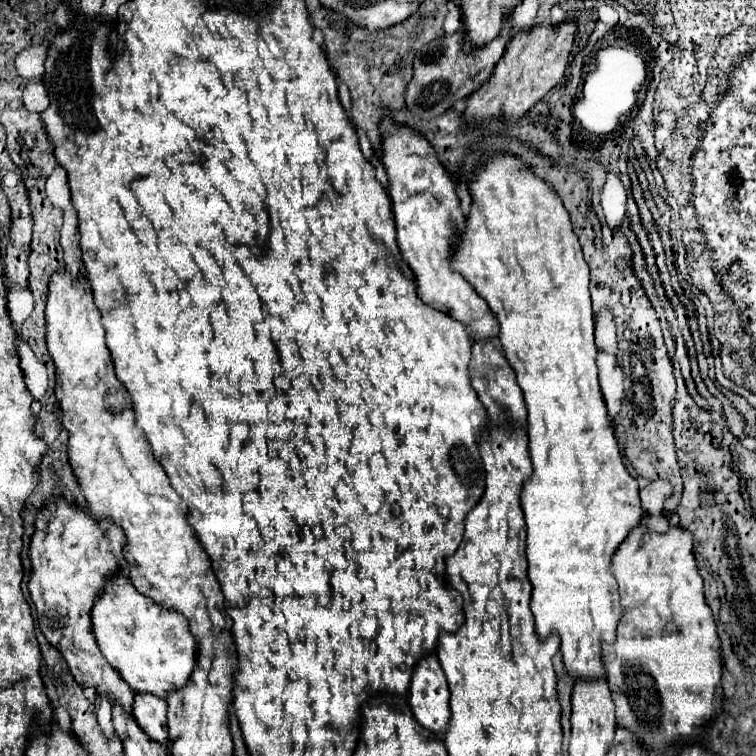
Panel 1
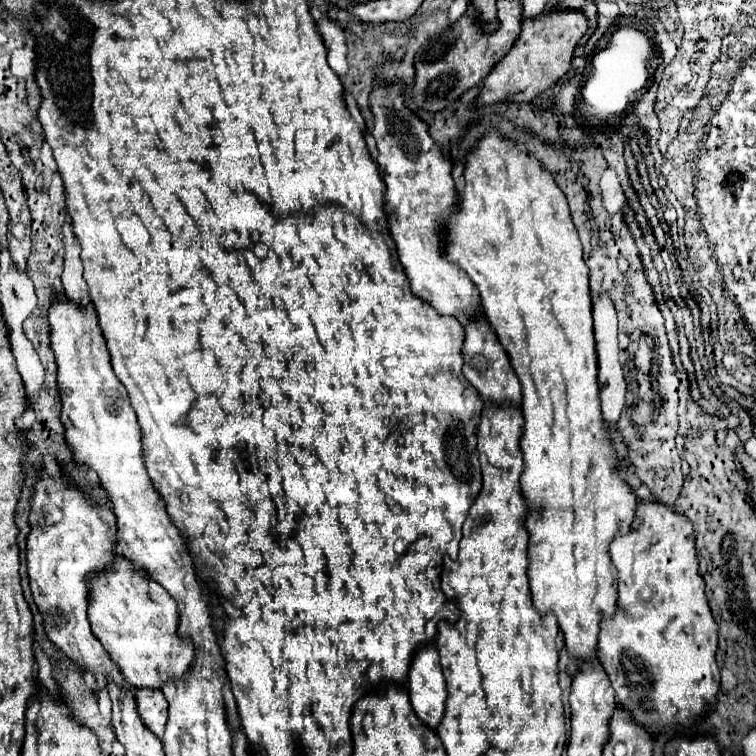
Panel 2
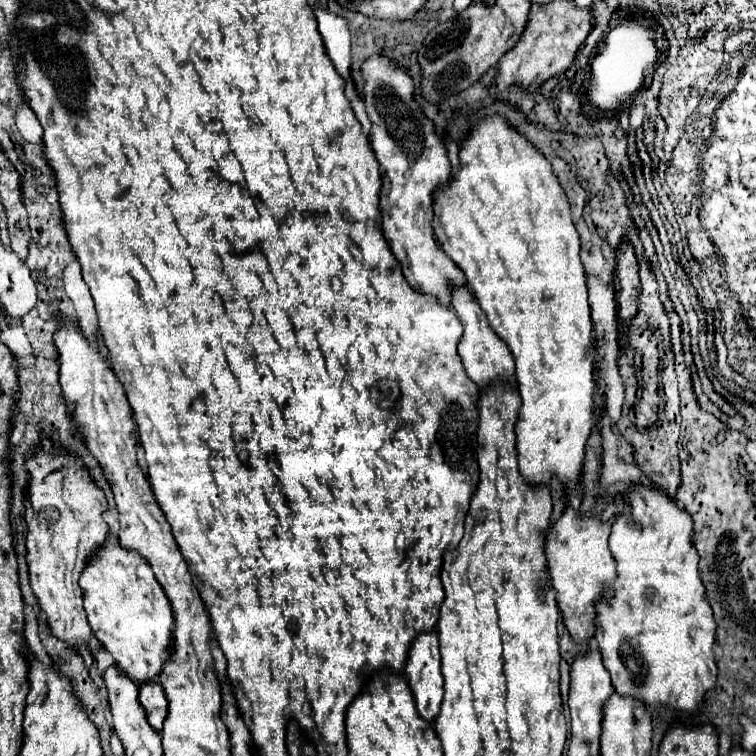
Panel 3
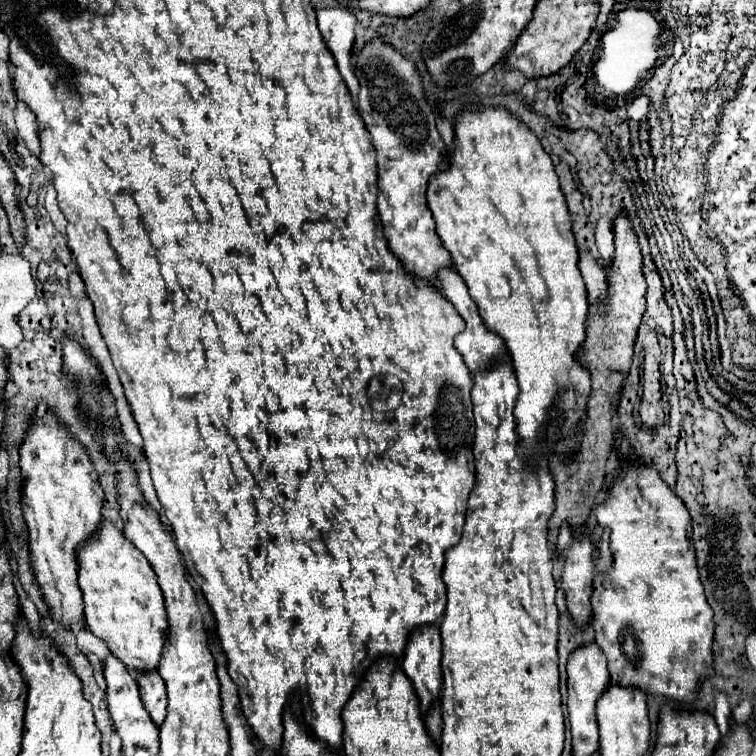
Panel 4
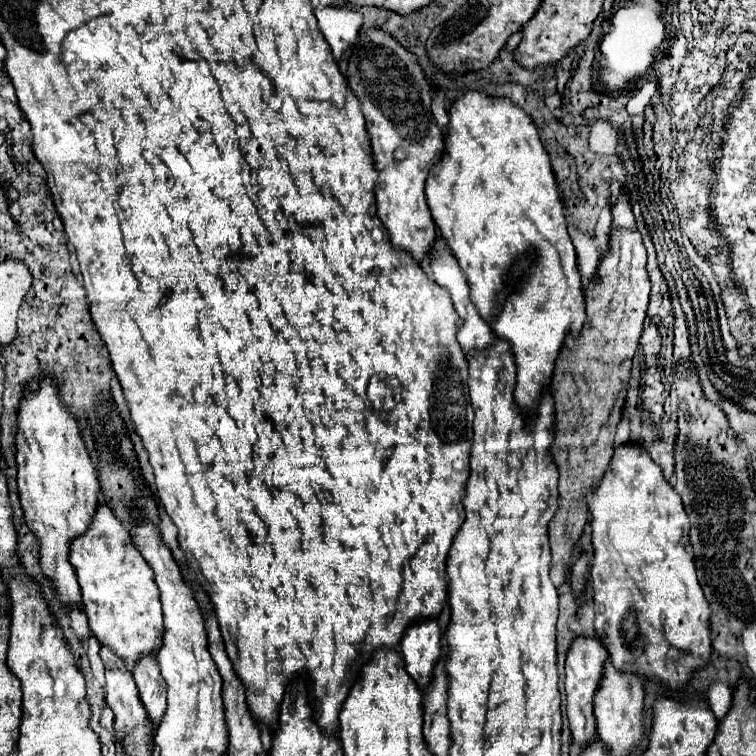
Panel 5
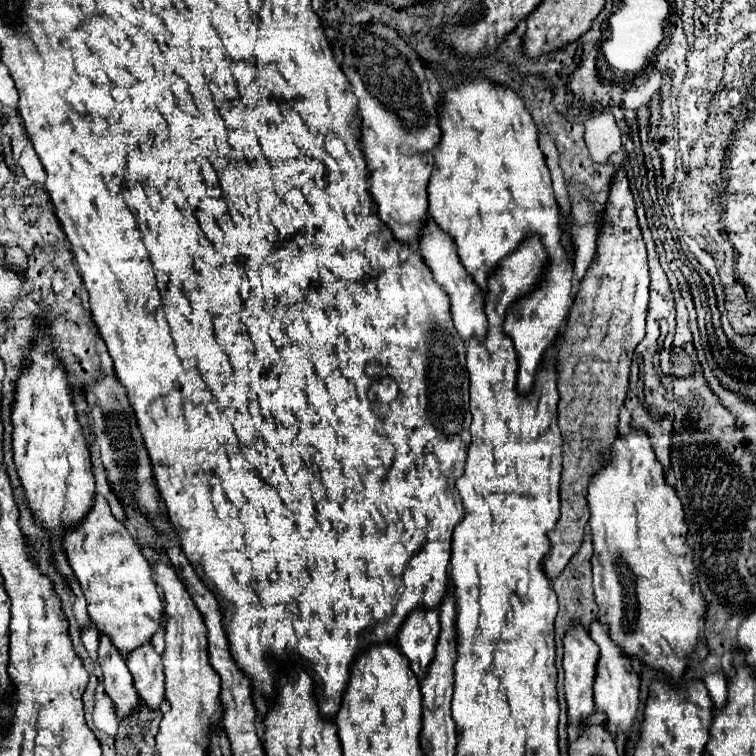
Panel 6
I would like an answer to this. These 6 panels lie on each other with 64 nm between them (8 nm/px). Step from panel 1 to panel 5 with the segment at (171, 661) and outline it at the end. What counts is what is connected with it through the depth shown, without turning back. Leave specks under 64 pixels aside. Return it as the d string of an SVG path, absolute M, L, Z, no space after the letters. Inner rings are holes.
M100 500L88 530L76 536L68 548L70 564L82 588L88 624L96 638L110 646L126 664L134 664L142 654L150 654L164 636L160 590L154 582L152 568L134 546L130 532L104 500ZM144 656L144 660L138 660L132 670L132 676L140 690L140 700L148 716L158 726L166 710L166 696L164 696L164 678L160 676L156 656Z

